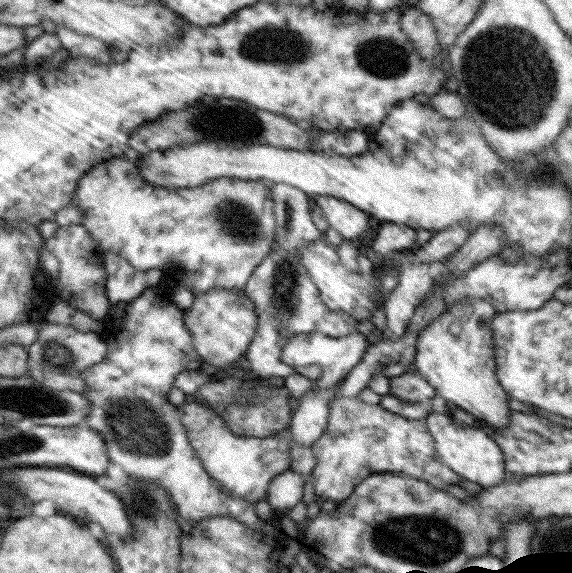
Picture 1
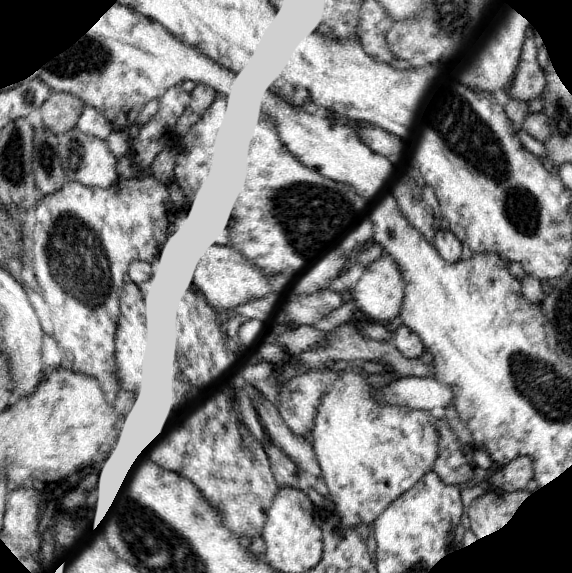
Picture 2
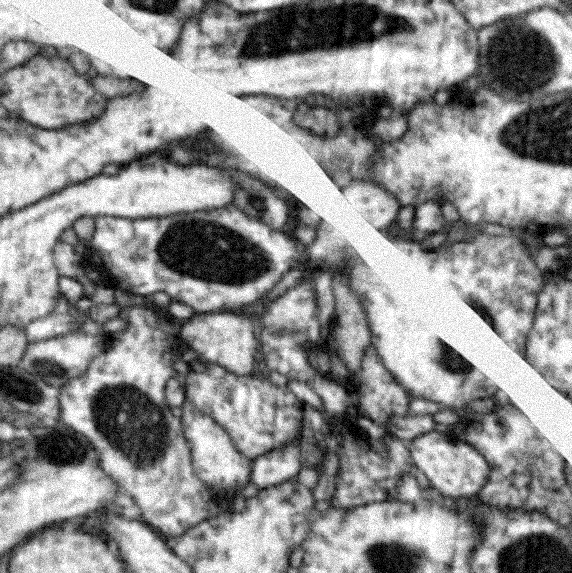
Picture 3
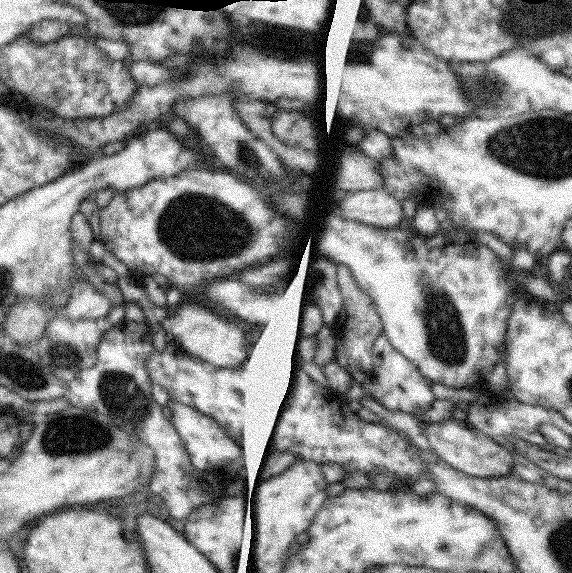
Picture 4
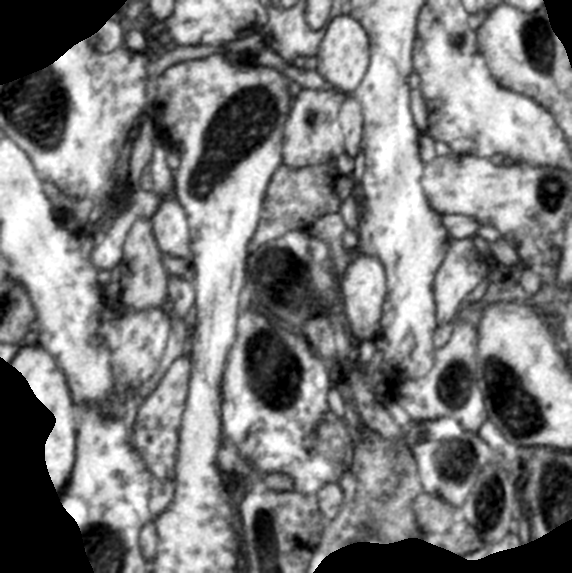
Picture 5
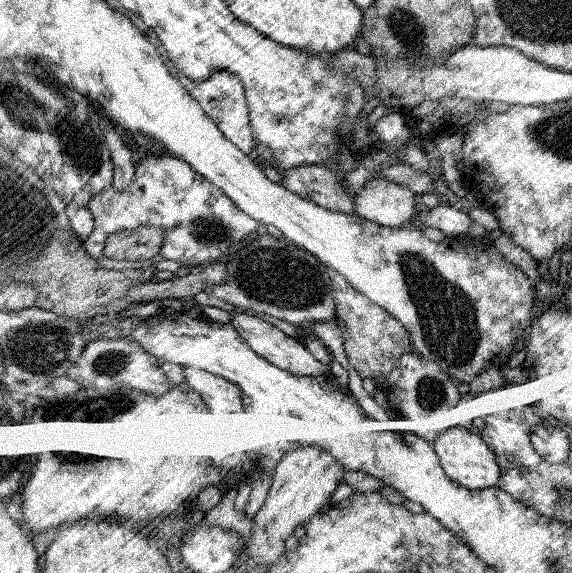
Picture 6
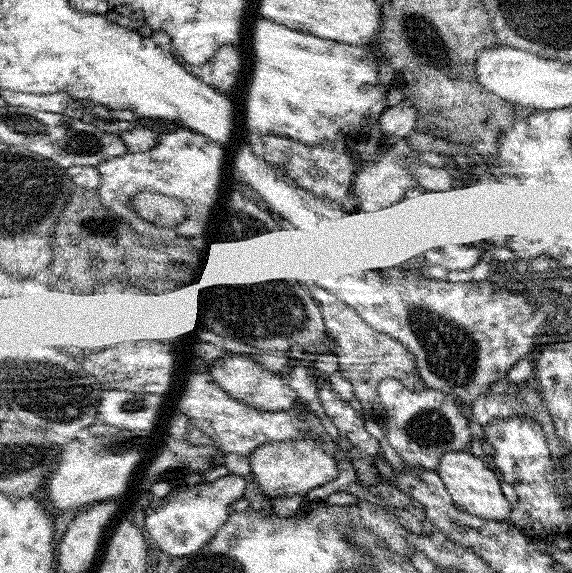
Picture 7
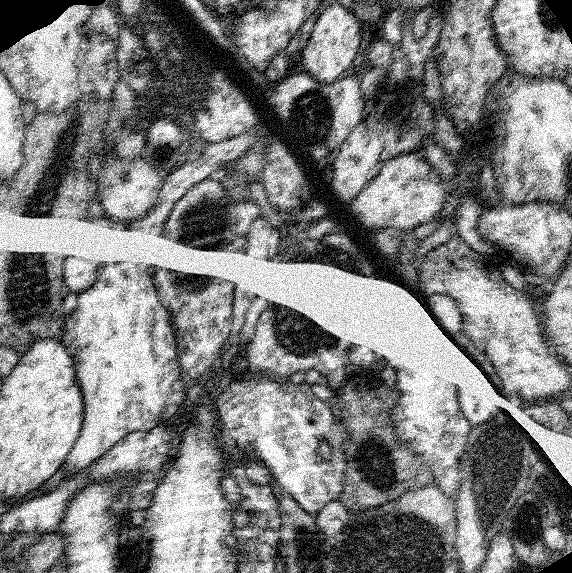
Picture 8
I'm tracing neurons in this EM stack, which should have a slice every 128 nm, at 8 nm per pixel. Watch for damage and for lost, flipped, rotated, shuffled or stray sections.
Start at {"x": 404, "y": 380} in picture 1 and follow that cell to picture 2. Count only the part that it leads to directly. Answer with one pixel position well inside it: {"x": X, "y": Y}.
{"x": 300, "y": 451}

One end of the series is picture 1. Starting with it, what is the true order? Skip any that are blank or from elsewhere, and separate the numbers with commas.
1, 2, 3, 4, 5, 6, 7, 8

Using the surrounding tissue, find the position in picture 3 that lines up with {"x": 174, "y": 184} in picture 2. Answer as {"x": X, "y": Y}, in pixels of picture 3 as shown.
{"x": 136, "y": 294}

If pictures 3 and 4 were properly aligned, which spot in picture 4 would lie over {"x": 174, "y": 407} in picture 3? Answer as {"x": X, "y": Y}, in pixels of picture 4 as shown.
{"x": 163, "y": 397}

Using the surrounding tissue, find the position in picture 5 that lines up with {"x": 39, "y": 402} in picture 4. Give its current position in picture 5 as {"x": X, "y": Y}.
{"x": 505, "y": 457}

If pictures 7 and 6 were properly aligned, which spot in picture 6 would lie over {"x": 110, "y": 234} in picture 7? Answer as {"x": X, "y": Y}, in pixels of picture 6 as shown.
{"x": 100, "y": 269}

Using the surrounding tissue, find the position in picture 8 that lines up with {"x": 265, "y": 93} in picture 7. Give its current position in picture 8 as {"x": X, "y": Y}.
{"x": 148, "y": 369}

